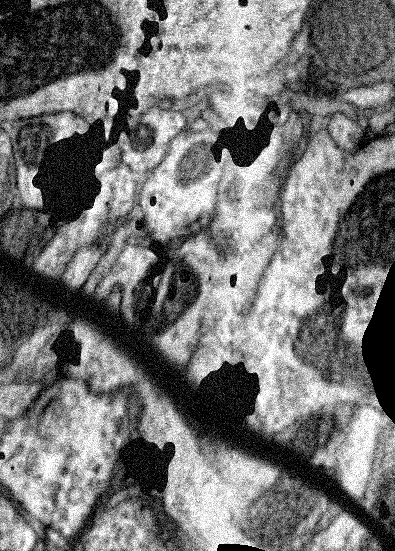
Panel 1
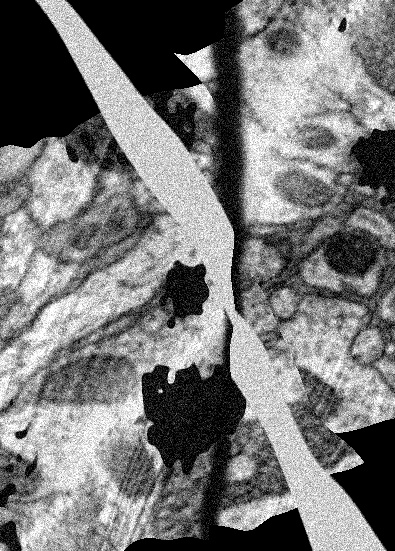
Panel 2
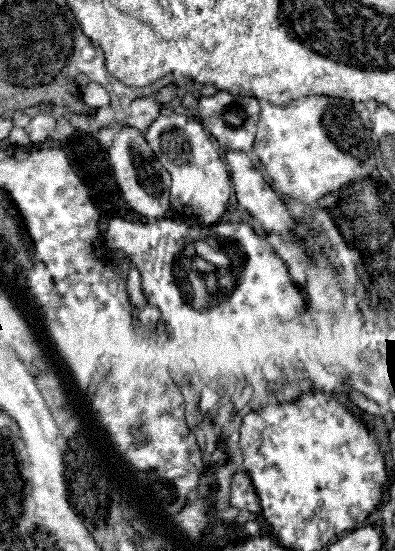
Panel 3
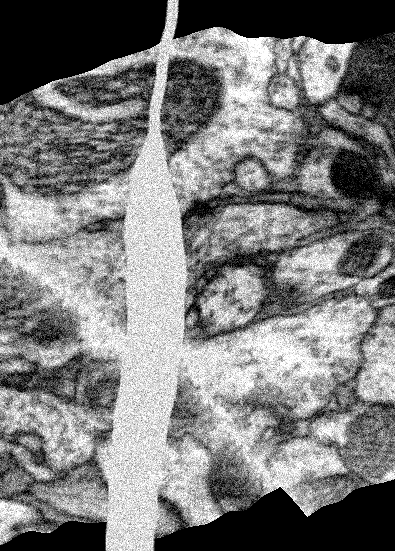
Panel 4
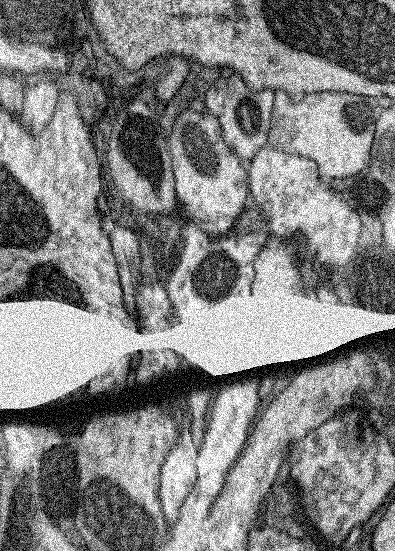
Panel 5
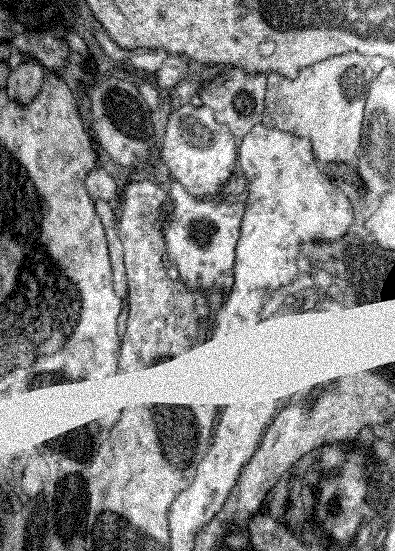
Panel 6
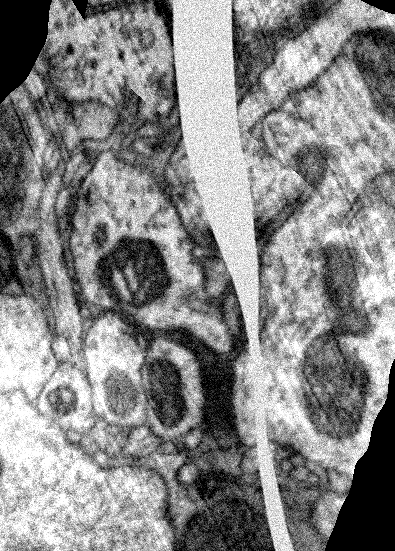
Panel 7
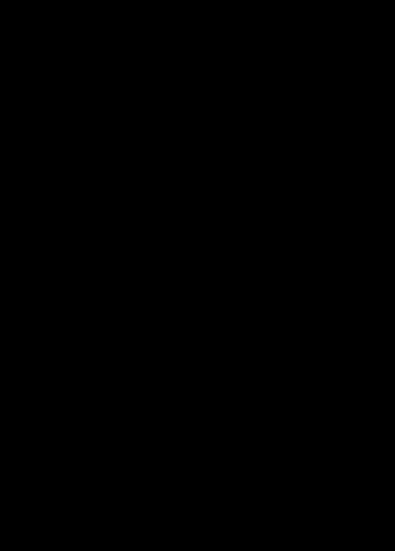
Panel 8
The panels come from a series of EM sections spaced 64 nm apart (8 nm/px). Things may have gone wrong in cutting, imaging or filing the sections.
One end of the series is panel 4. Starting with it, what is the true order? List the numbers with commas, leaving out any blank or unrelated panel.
4, 2, 6, 5, 1, 7, 3

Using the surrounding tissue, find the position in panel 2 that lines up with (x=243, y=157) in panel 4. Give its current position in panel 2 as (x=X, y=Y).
(x=291, y=326)

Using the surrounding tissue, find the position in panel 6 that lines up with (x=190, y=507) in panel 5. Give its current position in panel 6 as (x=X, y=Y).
(x=201, y=535)

